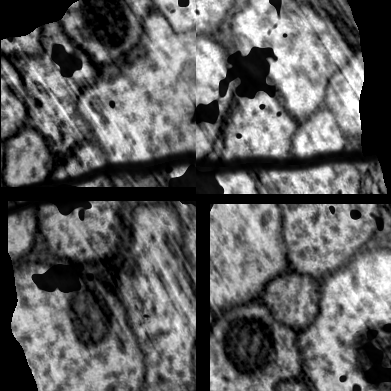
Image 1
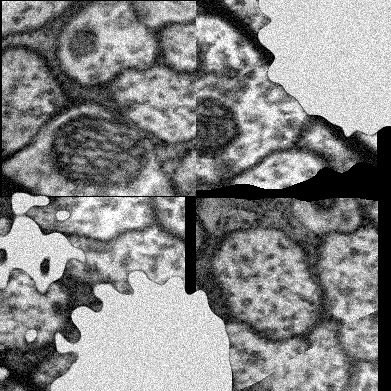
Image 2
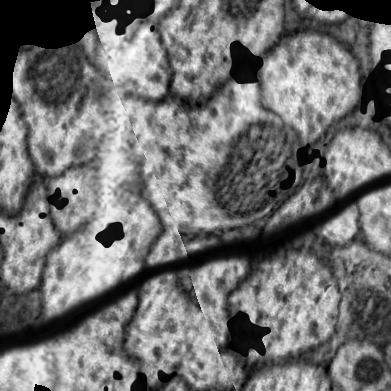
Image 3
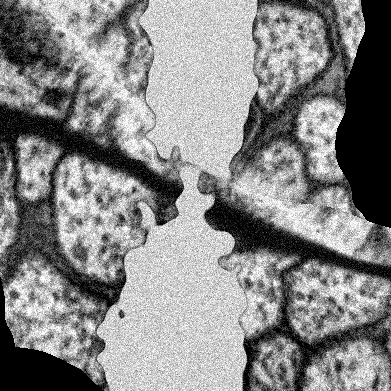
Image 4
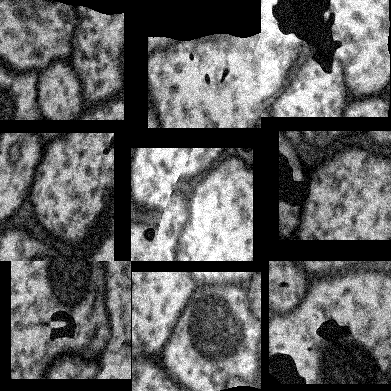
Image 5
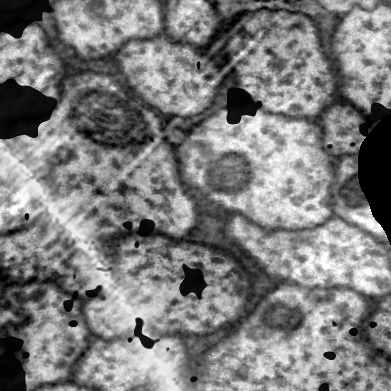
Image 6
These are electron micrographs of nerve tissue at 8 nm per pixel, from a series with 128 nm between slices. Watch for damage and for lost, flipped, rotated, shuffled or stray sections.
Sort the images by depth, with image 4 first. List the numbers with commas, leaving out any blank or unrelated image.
4, 3, 2, 6, 1, 5

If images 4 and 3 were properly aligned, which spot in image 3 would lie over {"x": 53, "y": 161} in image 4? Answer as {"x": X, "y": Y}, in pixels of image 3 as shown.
{"x": 40, "y": 266}

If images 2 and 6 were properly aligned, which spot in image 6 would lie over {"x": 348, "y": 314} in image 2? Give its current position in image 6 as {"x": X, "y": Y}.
{"x": 378, "y": 95}

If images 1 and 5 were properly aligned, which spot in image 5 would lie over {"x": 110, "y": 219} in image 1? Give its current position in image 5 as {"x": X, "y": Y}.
{"x": 96, "y": 226}

